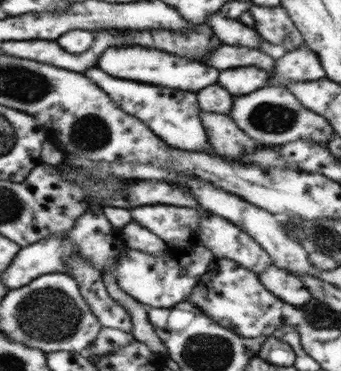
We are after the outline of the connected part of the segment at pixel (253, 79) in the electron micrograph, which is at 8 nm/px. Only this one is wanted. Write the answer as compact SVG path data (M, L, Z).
M257 67L249 69L225 69L219 75L219 85L225 87L233 97L253 93L269 86L269 75Z

